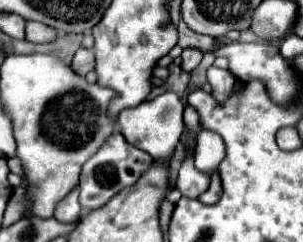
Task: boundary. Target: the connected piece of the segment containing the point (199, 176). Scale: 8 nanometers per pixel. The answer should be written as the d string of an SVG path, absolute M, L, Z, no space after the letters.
M187 155L185 161L181 163L179 177L177 177L177 189L183 193L183 197L197 199L201 193L207 191L211 177L203 171L197 171L193 165L193 155Z

